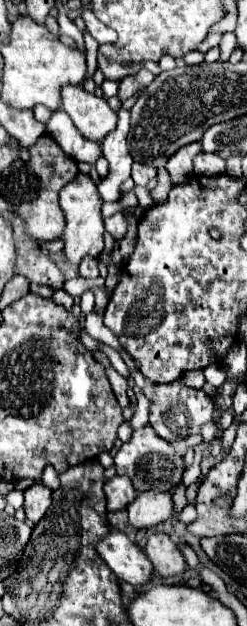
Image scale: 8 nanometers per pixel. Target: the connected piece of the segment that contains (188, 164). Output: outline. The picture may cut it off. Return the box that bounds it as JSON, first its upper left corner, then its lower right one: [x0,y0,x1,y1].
[167,142,202,186]

